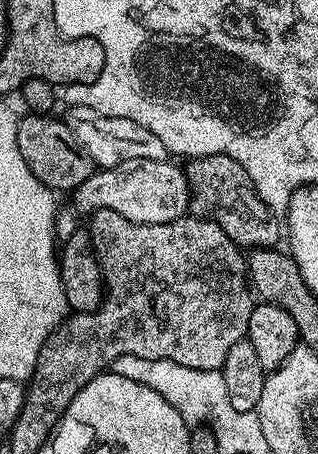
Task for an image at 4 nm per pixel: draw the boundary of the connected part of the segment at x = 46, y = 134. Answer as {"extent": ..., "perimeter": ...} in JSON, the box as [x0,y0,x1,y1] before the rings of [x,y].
{"extent":[17,114,97,193],"perimeter":[[[24,114],[17,125],[17,149],[21,149],[21,157],[25,157],[29,173],[33,173],[37,181],[59,193],[62,192],[62,187],[80,187],[97,168],[89,153],[81,149],[77,137],[73,137],[66,122],[62,118],[55,118],[51,115]]]}

